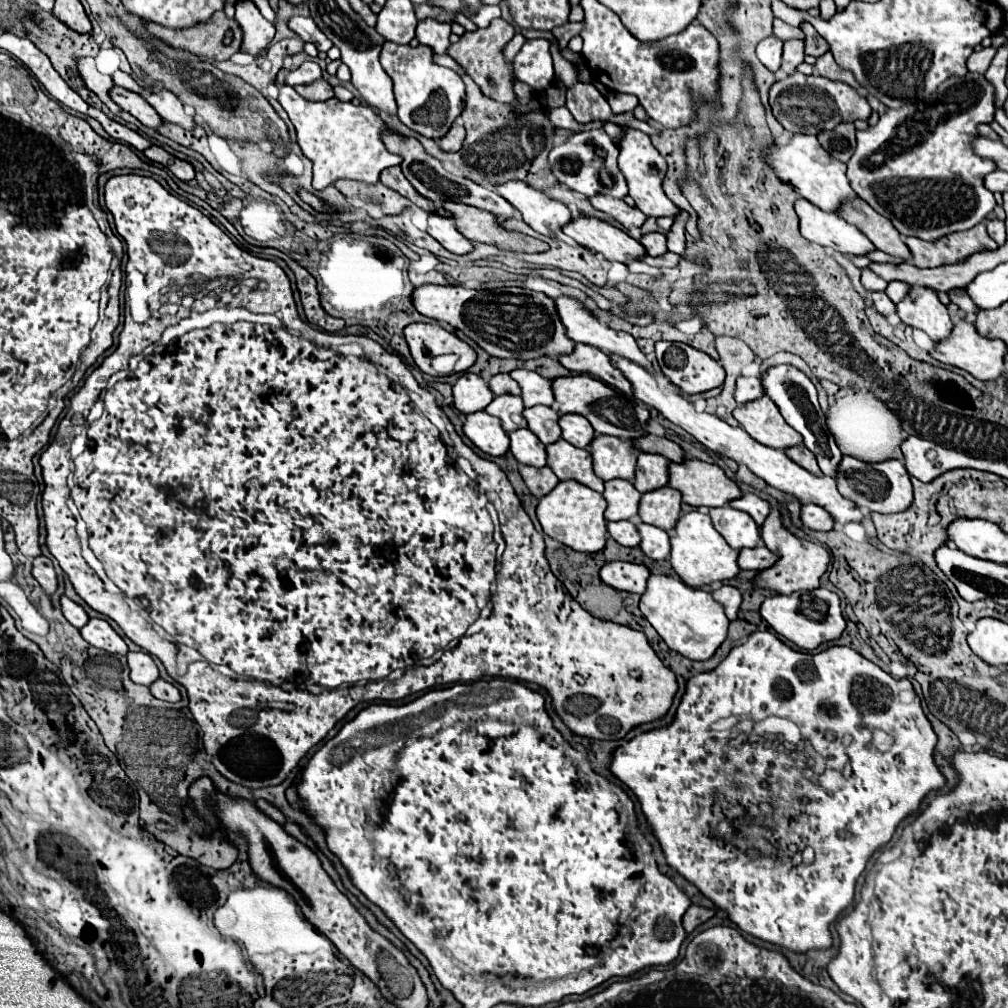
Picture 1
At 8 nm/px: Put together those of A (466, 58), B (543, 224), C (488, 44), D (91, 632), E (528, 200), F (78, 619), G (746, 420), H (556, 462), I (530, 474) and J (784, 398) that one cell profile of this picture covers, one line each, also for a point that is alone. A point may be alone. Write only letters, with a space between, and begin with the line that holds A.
A C
B E
D
F
G
H
I
J

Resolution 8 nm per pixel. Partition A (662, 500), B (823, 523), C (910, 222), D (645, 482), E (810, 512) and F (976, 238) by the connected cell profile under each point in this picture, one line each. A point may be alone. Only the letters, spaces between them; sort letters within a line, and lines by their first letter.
A
B E
C
D
F

